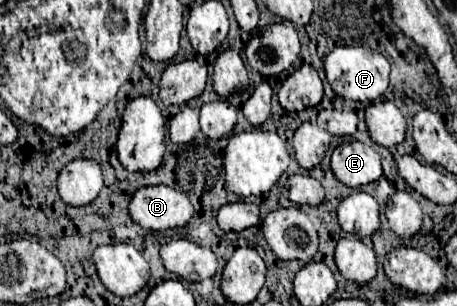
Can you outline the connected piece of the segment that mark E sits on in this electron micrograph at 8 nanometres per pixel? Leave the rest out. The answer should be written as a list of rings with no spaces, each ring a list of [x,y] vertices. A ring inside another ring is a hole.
[[[357,140],[343,142],[333,150],[331,170],[335,178],[349,188],[359,188],[383,176],[381,156],[369,144]]]

